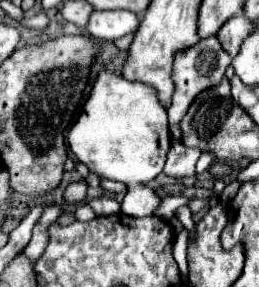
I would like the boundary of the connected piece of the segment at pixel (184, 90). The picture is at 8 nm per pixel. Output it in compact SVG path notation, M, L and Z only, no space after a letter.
M209 36L205 40L199 40L195 46L187 48L187 50L179 50L173 58L173 84L175 84L175 94L173 94L173 104L167 108L169 112L169 124L179 124L181 118L185 116L189 104L193 102L193 98L213 86L217 80L221 82L221 78L225 76L225 70L227 66L231 64L231 56L225 54L225 50L221 48L221 44L217 44L217 38L215 36Z

